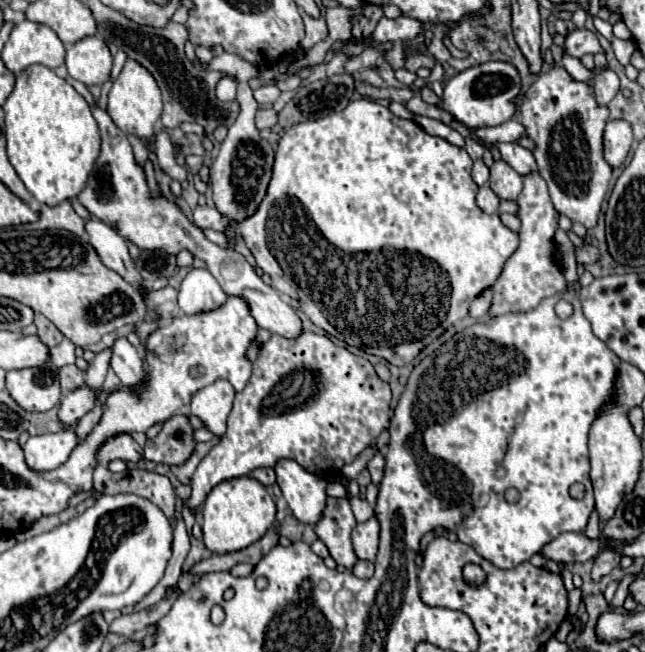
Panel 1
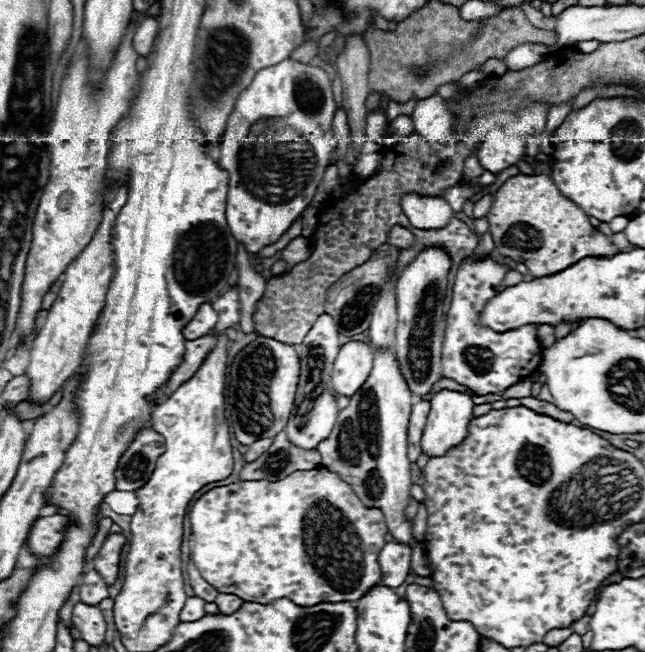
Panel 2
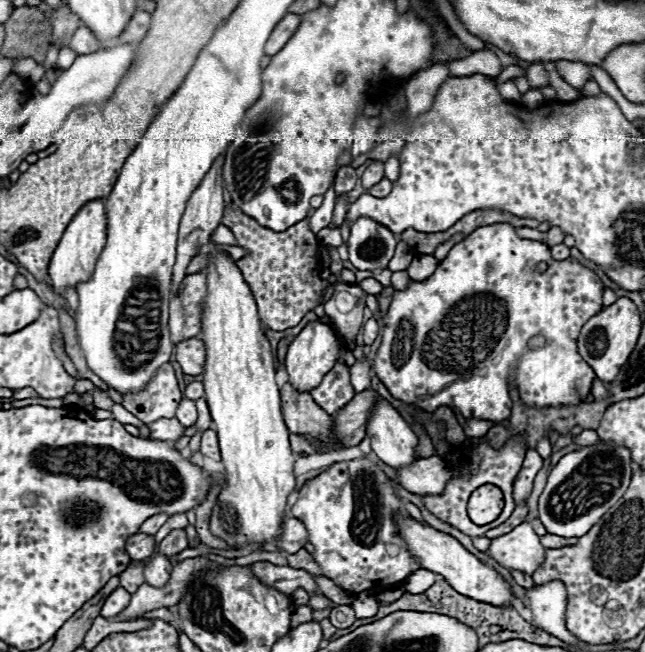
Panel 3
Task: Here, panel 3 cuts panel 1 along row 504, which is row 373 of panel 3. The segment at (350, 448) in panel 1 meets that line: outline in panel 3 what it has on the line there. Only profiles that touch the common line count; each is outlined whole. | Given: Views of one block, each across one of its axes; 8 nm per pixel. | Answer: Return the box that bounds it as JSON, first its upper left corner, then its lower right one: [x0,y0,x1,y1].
[176,338,204,376]

